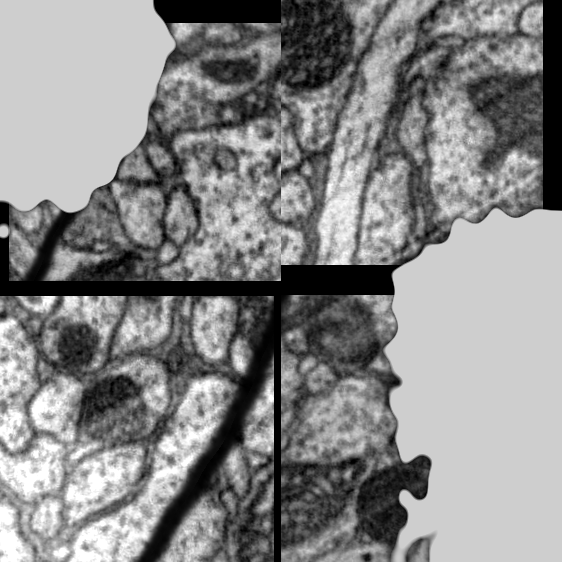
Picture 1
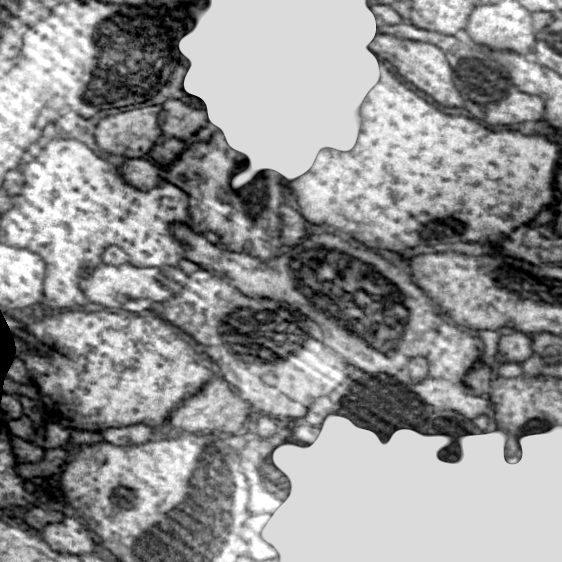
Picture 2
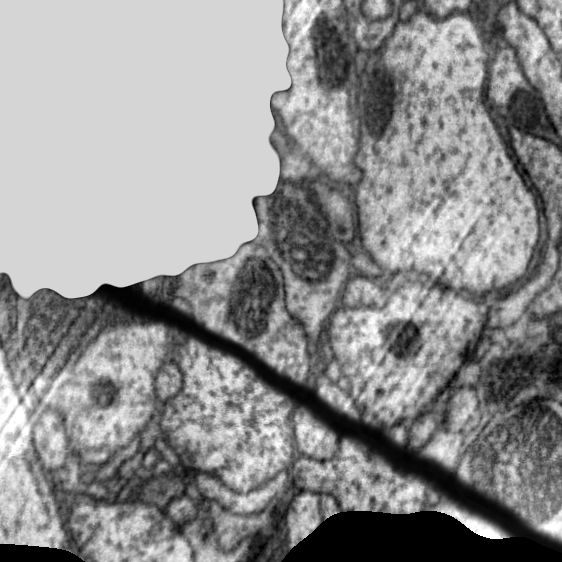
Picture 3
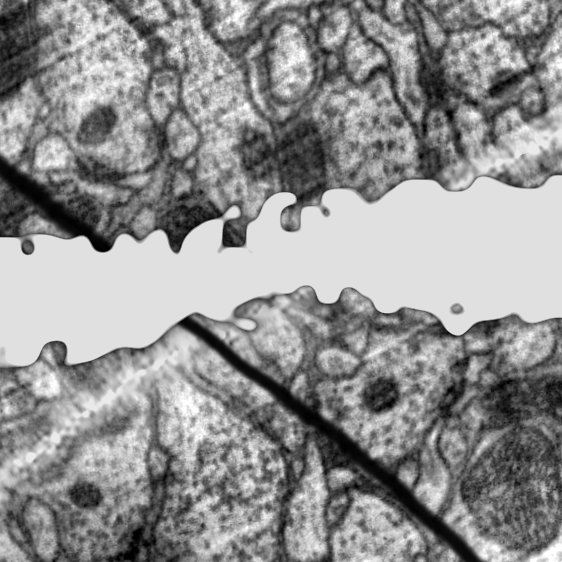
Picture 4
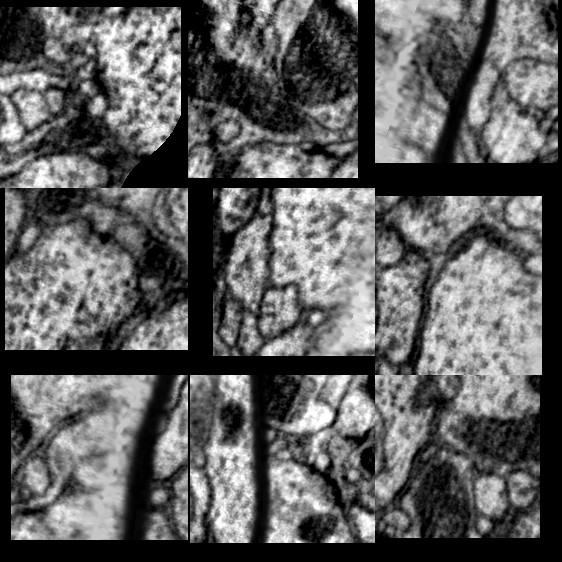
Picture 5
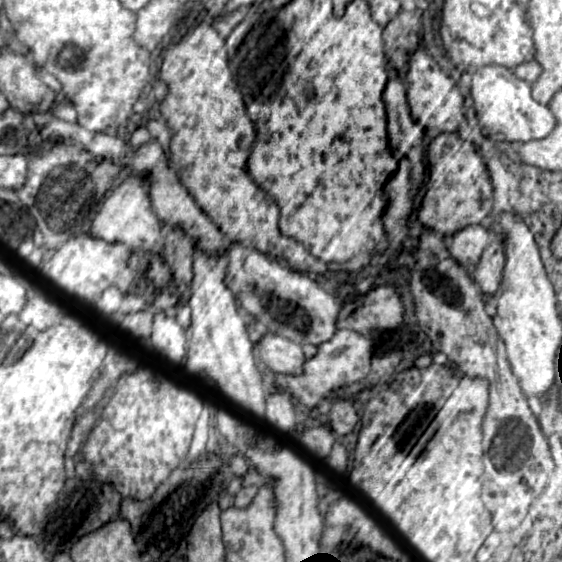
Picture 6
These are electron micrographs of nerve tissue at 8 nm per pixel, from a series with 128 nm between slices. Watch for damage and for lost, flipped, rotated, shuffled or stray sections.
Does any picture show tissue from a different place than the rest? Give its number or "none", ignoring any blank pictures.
none

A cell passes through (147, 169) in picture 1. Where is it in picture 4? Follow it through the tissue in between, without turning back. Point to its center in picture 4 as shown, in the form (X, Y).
(453, 445)

